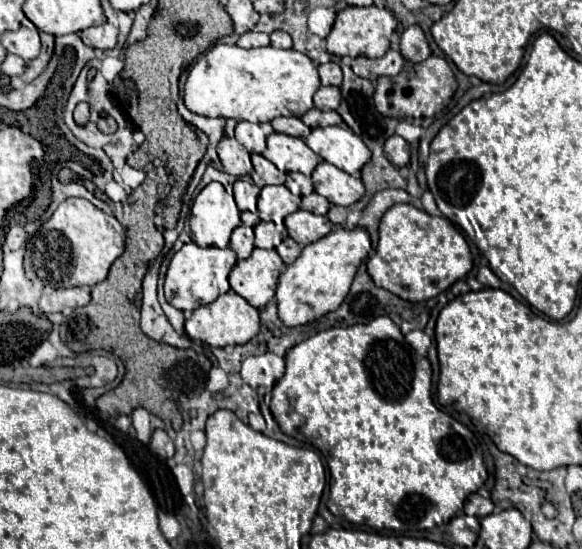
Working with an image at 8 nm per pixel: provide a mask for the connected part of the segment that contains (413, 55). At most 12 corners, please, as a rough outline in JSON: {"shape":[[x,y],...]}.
{"shape":[[410,26],[400,38],[406,60],[422,62],[430,46],[420,26]]}

